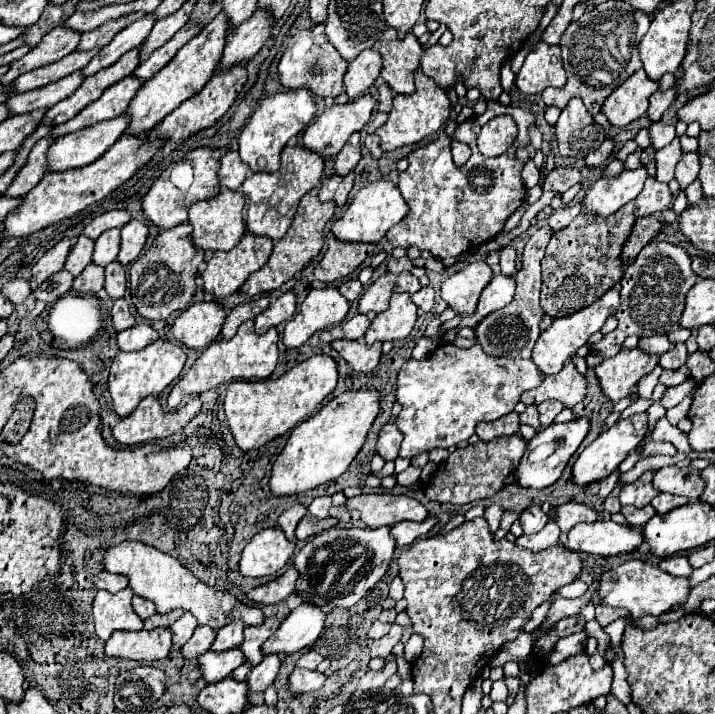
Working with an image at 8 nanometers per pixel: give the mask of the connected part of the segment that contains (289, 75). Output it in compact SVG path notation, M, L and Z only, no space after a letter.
M297 31L279 61L279 79L287 89L309 89L319 97L339 97L343 93L343 75L347 71L347 61L337 53L337 49L327 41L325 35L313 35L311 31Z

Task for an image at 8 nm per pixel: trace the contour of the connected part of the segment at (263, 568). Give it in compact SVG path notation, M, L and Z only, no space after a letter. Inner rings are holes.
M281 529L259 531L243 549L239 573L245 577L275 575L293 555L295 545L283 535Z

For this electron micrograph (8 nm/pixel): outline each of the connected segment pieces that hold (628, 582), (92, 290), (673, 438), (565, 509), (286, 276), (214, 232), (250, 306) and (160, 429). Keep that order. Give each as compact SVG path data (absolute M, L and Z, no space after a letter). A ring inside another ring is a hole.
M631 559L631 561L625 561L623 565L619 565L617 569L603 573L599 597L601 597L601 603L611 605L611 607L625 607L631 611L631 615L635 619L639 619L645 615L657 617L657 615L673 609L675 605L685 605L689 591L691 591L691 585L689 585L687 577L673 577L645 561Z
M91 263L81 275L75 277L73 291L85 293L85 295L95 295L103 289L103 277L105 277L105 269Z
M661 417L657 423L655 423L655 429L651 431L651 437L653 441L669 441L677 447L677 451L681 453L690 453L692 449L687 443L687 435L683 435L677 427L673 427L667 417Z
M565 503L565 505L559 505L557 509L557 515L555 515L555 521L557 525L561 527L563 533L569 533L577 523L593 523L599 519L597 511L583 505L583 503Z
M307 193L301 203L299 209L295 213L295 219L287 231L287 235L275 243L275 249L269 257L269 261L265 263L265 267L261 267L259 271L255 271L241 287L243 293L247 293L249 297L257 297L265 291L273 291L279 289L285 281L289 281L295 273L299 273L309 261L313 261L319 251L323 249L323 229L327 225L327 221L335 215L335 203L323 203L319 201L319 197L315 193Z
M225 189L221 191L217 197L201 201L201 203L193 203L189 207L189 223L193 227L193 243L199 249L211 249L211 251L231 251L241 237L245 235L245 225L241 221L241 211L245 205L245 197L241 191L231 191Z
M259 297L251 303L241 303L237 307L231 309L231 313L227 315L225 323L223 323L223 329L221 329L221 335L223 339L231 339L237 331L237 327L243 323L243 321L249 321L249 319L255 319L259 313L263 313L265 309L269 307L269 299L267 297Z
M147 397L137 405L137 409L129 417L121 419L115 425L113 437L123 445L165 439L173 435L177 429L185 427L199 411L201 411L199 399L191 399L185 407L175 411L163 411L155 397Z

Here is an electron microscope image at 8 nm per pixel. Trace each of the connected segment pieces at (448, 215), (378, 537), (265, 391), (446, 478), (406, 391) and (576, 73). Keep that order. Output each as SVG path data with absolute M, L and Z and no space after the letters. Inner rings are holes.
M489 101L483 115L475 115L455 129L453 139L471 147L467 165L455 167L451 159L453 139L449 139L445 133L441 133L429 145L415 149L409 155L409 169L399 175L399 191L409 205L409 213L387 231L385 237L389 239L389 243L403 249L415 245L419 251L431 251L431 255L437 259L447 259L467 253L501 233L505 221L519 209L525 199L525 185L521 181L523 161L515 157L515 151L529 145L527 131L533 121L535 115L527 109L511 105L503 107L497 101ZM495 115L511 115L519 127L519 135L513 147L501 157L483 157L477 149L477 133L481 131L483 123L487 123Z
M333 527L325 533L319 533L311 537L307 545L295 555L295 567L299 571L297 593L303 595L307 603L317 603L321 609L325 609L325 613L329 613L335 607L351 607L385 575L393 551L395 551L395 539L391 535L391 527L377 527L377 529Z
M313 355L307 361L295 365L279 379L265 381L233 381L227 385L223 409L227 415L229 431L233 433L235 445L247 453L261 449L275 437L285 435L297 423L311 417L323 399L337 385L337 363L329 355Z
M521 435L501 437L501 441L491 441L489 445L477 441L475 445L459 447L437 469L433 479L425 485L423 493L431 501L453 503L453 505L465 505L485 497L493 497L499 489L503 489L505 479L515 471L523 453L525 453L525 441L521 439Z
M443 343L421 361L409 359L397 377L397 401L403 405L403 411L397 417L397 427L405 435L399 457L411 459L421 451L431 451L437 447L449 449L461 441L467 441L481 421L495 421L497 417L511 413L519 403L521 393L537 387L541 381L541 373L531 359L491 357L481 349L479 343L475 343L471 349L459 349L453 343Z
M607 1L599 5L595 19L591 23L589 13L585 13L577 23L573 21L561 39L567 85L561 89L545 89L541 95L545 105L555 105L563 109L569 103L569 99L581 97L587 111L591 115L597 115L601 111L605 97L609 97L609 93L617 89L617 85L627 81L629 75L643 67L637 47L647 29L649 17L643 11L635 11L625 1Z

